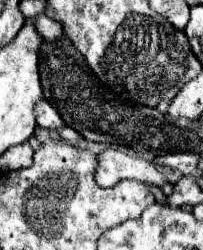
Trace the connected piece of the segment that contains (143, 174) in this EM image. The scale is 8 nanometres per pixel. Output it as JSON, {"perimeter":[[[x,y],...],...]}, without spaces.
{"perimeter":[[[112,148],[98,154],[98,168],[96,168],[94,180],[100,186],[110,188],[126,178],[156,184],[156,186],[162,186],[166,182],[166,176],[154,164],[150,164],[140,156],[124,154]]]}

